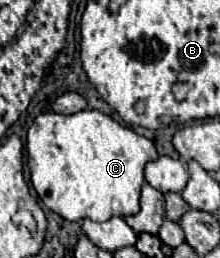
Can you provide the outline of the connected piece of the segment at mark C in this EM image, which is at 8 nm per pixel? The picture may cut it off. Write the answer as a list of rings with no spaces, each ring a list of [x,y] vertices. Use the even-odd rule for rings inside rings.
[[[85,109],[73,115],[41,113],[27,131],[27,165],[31,171],[31,183],[39,199],[67,221],[81,221],[85,217],[91,221],[107,221],[115,215],[129,217],[139,213],[139,195],[145,181],[143,167],[157,157],[159,155],[149,139],[95,109]]]

